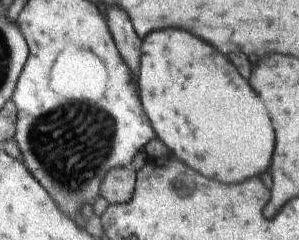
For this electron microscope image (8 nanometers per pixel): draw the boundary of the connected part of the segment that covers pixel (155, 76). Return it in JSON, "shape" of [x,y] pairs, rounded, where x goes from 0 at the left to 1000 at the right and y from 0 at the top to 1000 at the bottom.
{"shape":[[[528,121],[468,167],[462,408],[525,579],[579,654],[692,746],[799,763],[880,721],[913,629],[886,438],[786,279],[619,121]]]}

